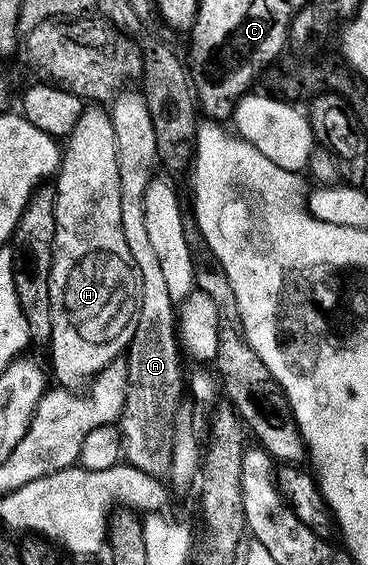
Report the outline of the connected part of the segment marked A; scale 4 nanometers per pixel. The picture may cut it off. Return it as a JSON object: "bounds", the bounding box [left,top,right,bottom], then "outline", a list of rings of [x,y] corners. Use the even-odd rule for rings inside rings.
{"bounds":[110,92,186,479],"outline":[[[121,92],[111,102],[110,116],[114,123],[114,139],[118,143],[118,175],[122,183],[122,231],[126,234],[126,244],[130,246],[130,255],[134,255],[134,263],[138,263],[138,271],[142,271],[142,303],[138,315],[138,327],[126,350],[128,366],[128,394],[124,404],[124,412],[118,422],[122,434],[122,453],[127,464],[140,469],[157,479],[164,479],[172,472],[172,446],[177,436],[176,408],[180,405],[180,392],[185,392],[186,381],[180,378],[181,348],[178,346],[178,309],[170,299],[170,291],[162,276],[162,266],[153,250],[148,232],[146,232],[146,187],[154,179],[152,173],[158,166],[156,155],[156,132],[150,119],[150,111],[144,102],[143,92]]]}

